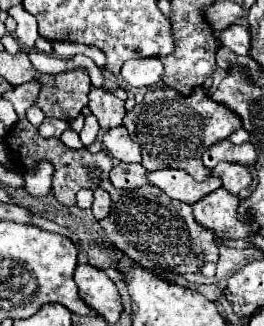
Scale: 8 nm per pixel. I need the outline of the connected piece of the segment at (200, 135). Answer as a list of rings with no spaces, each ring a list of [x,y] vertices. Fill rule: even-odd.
[[[156,87],[148,89],[144,101],[126,113],[124,127],[128,129],[130,139],[142,149],[142,165],[146,171],[172,167],[190,173],[196,181],[202,181],[206,175],[210,175],[210,171],[198,167],[200,155],[242,125],[234,113],[224,109],[224,105],[216,105],[216,101],[212,101],[202,87],[194,87],[186,97],[176,89]]]

